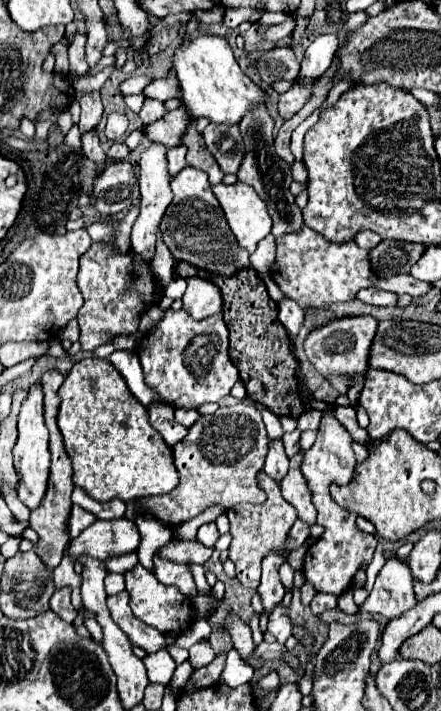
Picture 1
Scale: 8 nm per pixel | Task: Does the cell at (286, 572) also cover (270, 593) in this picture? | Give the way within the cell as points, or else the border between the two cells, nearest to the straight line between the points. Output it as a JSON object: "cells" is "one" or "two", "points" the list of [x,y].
{"cells":"two","points":[[285,590],[284,586],[282,585],[282,582],[280,581],[278,570],[280,566],[286,561]]}

